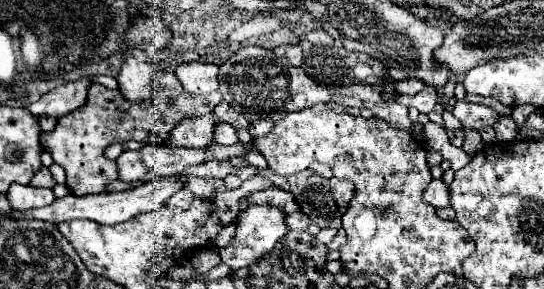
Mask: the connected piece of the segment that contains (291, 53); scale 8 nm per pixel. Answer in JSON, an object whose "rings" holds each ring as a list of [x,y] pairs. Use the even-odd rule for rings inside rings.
{"rings":[[[280,45],[274,49],[274,53],[284,55],[290,61],[290,65],[294,65],[294,67],[302,65],[302,47],[300,45]]]}

